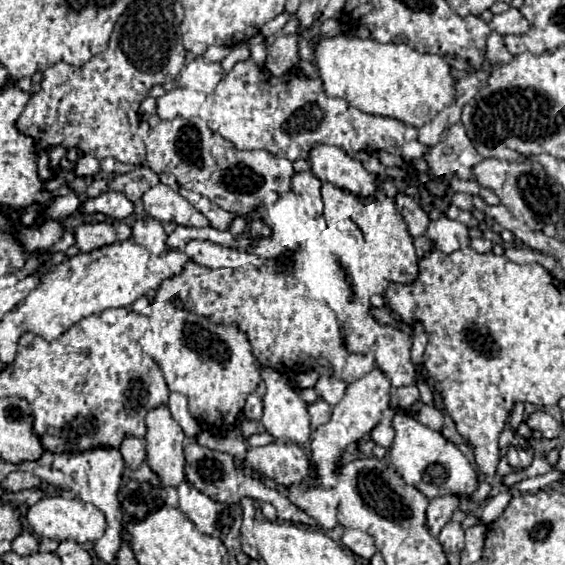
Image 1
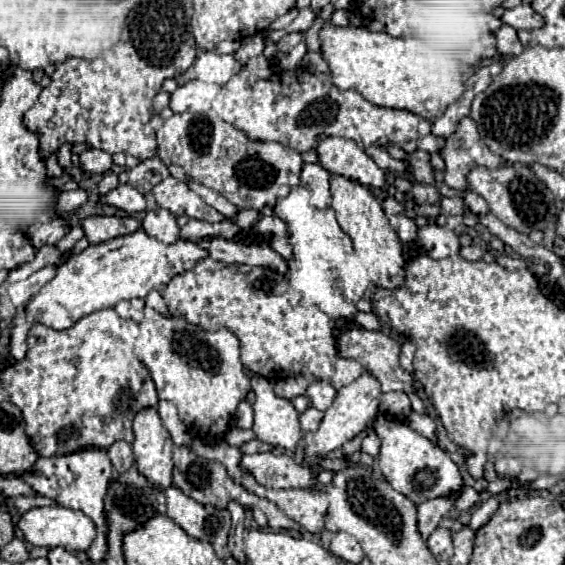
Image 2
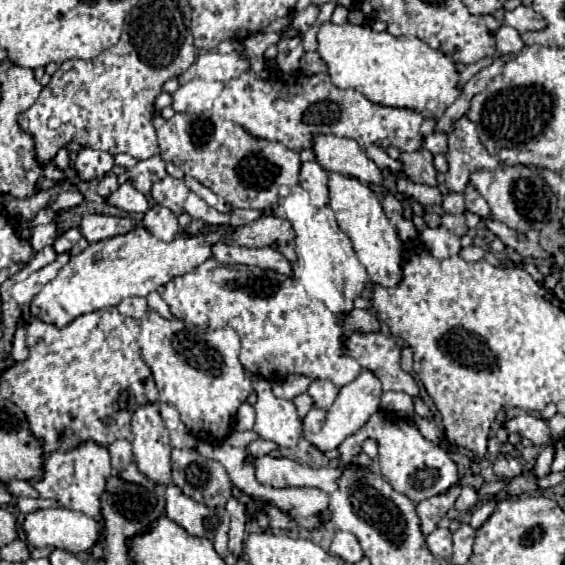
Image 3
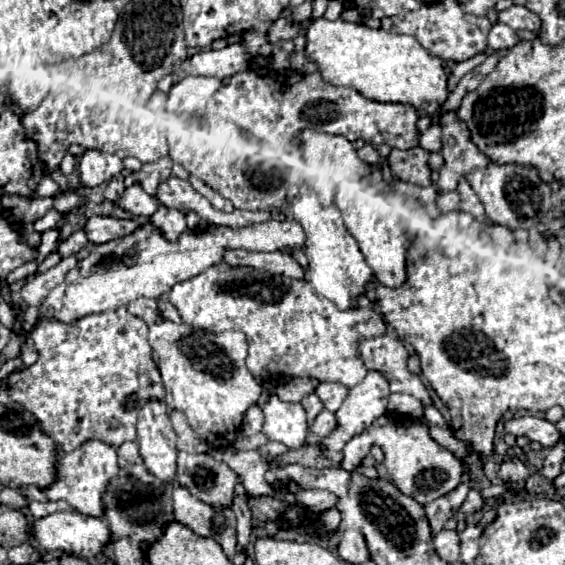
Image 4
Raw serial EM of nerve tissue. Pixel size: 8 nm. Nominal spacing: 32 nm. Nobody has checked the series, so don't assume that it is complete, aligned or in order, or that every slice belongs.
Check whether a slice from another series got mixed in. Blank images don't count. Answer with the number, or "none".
none

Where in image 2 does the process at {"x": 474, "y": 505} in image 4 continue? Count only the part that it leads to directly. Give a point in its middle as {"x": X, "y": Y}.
{"x": 466, "y": 502}

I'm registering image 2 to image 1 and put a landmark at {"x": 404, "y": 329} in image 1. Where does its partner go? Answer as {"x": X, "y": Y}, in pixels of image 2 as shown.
{"x": 393, "y": 335}

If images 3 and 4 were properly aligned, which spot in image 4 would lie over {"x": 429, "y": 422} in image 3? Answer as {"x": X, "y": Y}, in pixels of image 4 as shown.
{"x": 436, "y": 424}

